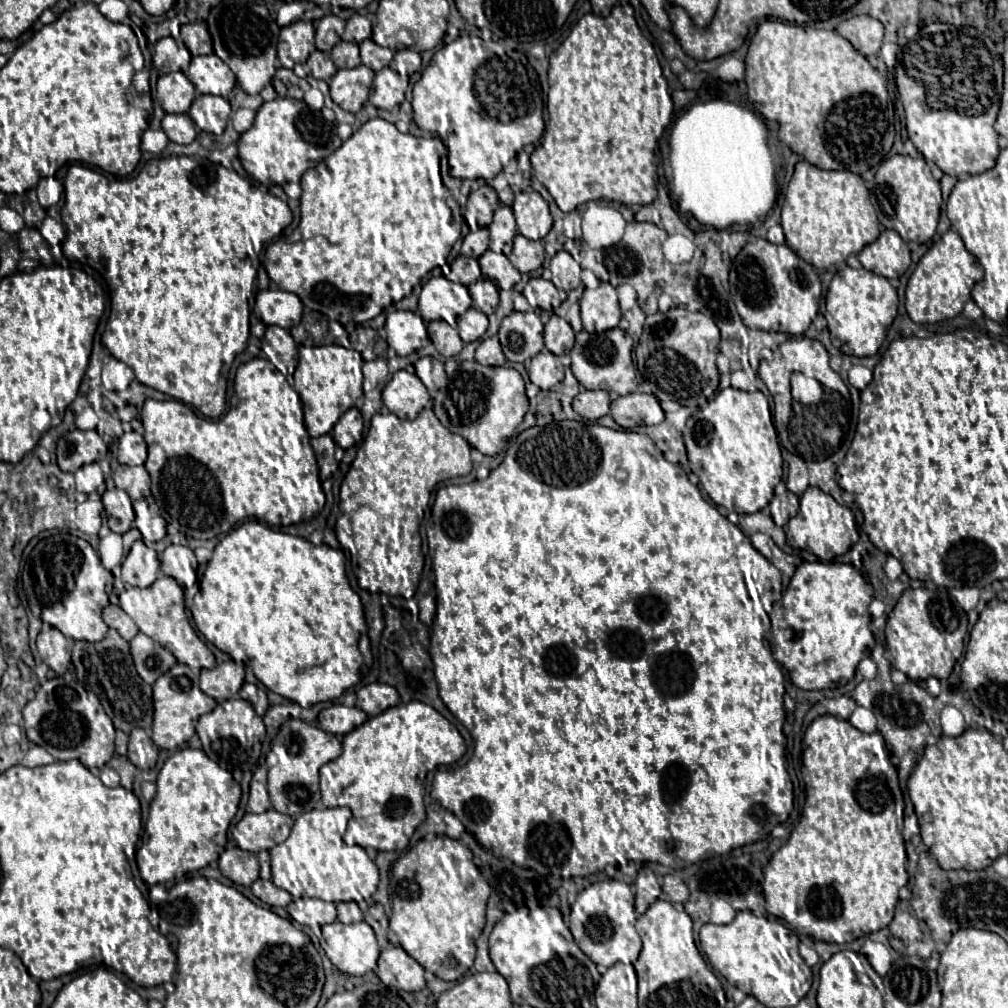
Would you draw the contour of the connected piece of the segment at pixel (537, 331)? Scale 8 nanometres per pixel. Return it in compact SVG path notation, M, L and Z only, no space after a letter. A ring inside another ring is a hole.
M513 311L499 327L499 341L509 361L525 363L543 349L543 323L533 311Z

